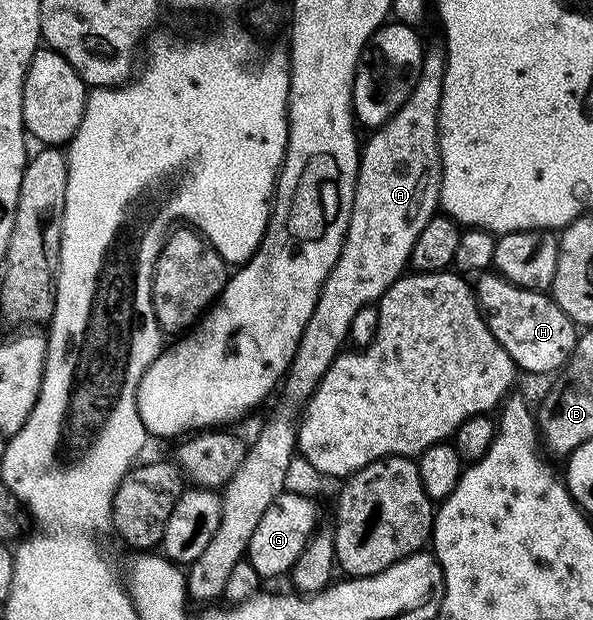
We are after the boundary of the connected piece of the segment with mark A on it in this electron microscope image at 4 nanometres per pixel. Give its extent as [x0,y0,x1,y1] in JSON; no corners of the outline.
[187,47,447,602]

